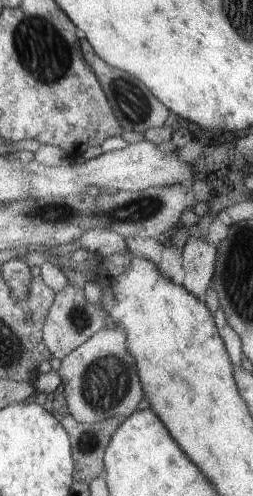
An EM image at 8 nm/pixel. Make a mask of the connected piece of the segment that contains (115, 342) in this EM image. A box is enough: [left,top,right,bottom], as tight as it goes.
[57,327,144,423]

